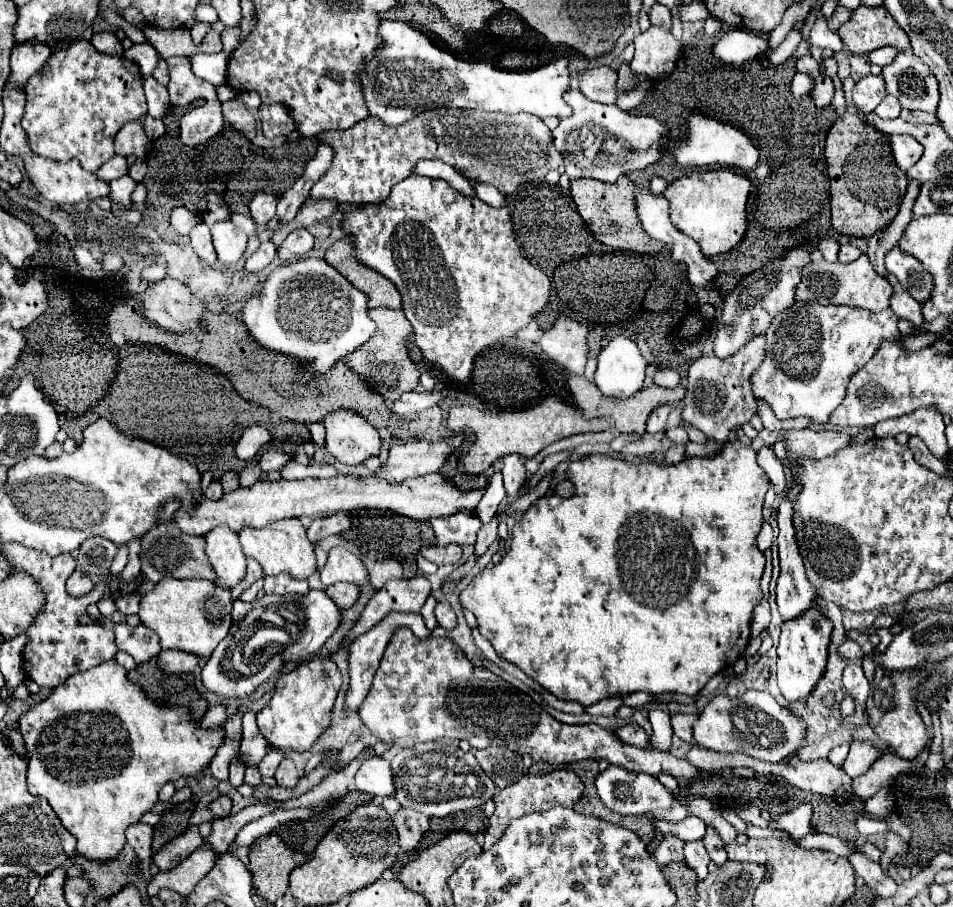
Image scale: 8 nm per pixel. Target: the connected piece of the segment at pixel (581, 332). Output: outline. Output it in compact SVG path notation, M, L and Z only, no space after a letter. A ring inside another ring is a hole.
M558 317L542 335L540 345L544 355L568 373L584 373L588 361L588 327L570 317Z

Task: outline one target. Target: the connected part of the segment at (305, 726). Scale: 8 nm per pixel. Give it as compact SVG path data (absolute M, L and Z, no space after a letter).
M312 657L308 661L304 661L302 665L298 665L294 671L290 673L282 673L276 679L276 687L274 687L274 695L272 699L264 705L262 711L258 711L258 731L262 733L262 737L270 743L270 747L276 749L292 749L292 751L308 751L314 741L330 727L332 721L332 707L336 701L336 695L340 691L342 685L342 675L340 669L336 667L336 663L330 657Z

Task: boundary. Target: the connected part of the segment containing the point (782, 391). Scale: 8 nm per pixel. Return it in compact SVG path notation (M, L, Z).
M796 301L792 307L780 311L770 327L766 329L766 357L760 367L752 373L752 393L758 401L764 401L772 407L778 419L794 419L794 417L808 417L814 423L826 425L830 413L842 403L846 395L846 385L850 375L864 367L874 353L878 351L882 341L898 341L902 335L898 331L900 317L894 315L892 309L886 311L866 311L858 307L834 307L834 305L820 305L816 301L802 303Z

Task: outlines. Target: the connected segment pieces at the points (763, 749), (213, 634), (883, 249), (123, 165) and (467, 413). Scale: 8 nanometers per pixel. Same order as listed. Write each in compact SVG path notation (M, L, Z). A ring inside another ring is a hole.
M746 691L740 699L718 695L704 707L700 719L694 723L694 739L704 749L718 753L746 753L754 759L772 761L772 763L778 763L792 753L798 753L798 749L802 747L802 737L804 737L804 723L798 717L794 717L788 709L780 707L770 693L762 693L762 691Z
M162 577L152 591L140 599L140 623L160 637L162 649L190 651L200 657L210 657L214 647L226 637L230 629L228 593L216 589L208 579L174 579Z
M910 181L908 189L906 189L906 195L902 199L898 217L894 217L892 223L886 225L884 229L876 231L876 235L872 235L870 241L868 241L868 257L870 257L870 261L874 263L874 269L880 275L886 275L886 267L884 267L886 253L892 247L898 245L898 241L902 237L902 231L912 221L912 207L914 207L914 201L918 197L918 191L920 191L920 183L918 181Z
M114 155L108 163L104 163L104 165L100 167L98 177L110 183L110 181L114 181L114 179L126 175L126 173L128 173L128 163L126 163L126 159L124 159L122 155Z
M546 397L542 403L520 411L480 411L470 405L454 406L449 409L447 423L452 431L468 429L476 435L476 441L472 443L468 455L462 457L462 467L468 475L480 475L488 471L496 459L502 459L510 453L534 457L550 443L564 437L610 429L610 423L606 419L584 419L576 407L560 401L558 397Z

